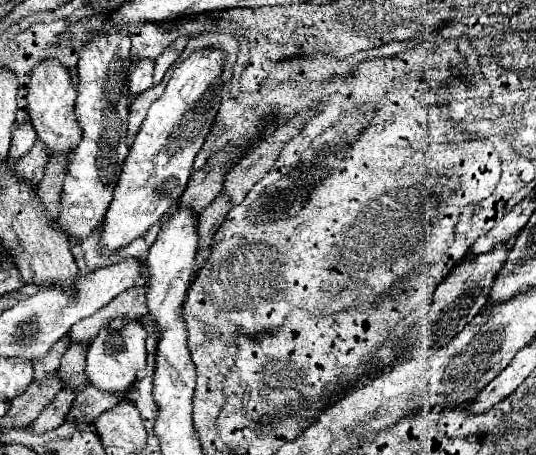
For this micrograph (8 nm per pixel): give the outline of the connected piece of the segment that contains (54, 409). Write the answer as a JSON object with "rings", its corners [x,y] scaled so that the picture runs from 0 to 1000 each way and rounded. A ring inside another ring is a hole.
{"rings":[[[114,855],[114,864],[106,864],[103,881],[95,881],[95,890],[62,925],[62,947],[76,952],[76,947],[95,947],[103,938],[110,938],[121,925],[121,912],[132,899],[132,886],[140,881],[140,855]]]}

